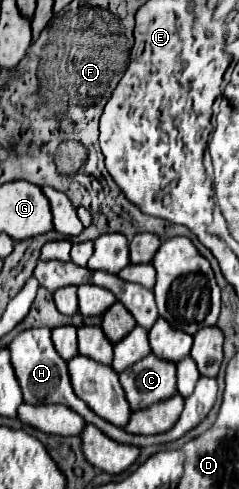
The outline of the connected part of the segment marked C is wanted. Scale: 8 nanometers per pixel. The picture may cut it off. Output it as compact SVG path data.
M148 355L120 373L120 383L126 391L132 411L146 409L158 401L176 395L176 363Z

